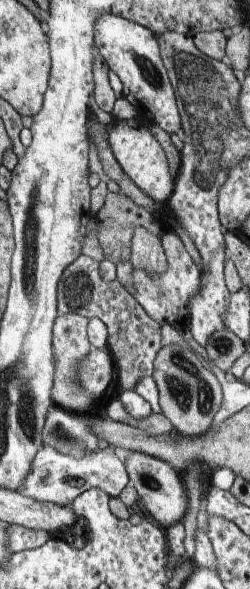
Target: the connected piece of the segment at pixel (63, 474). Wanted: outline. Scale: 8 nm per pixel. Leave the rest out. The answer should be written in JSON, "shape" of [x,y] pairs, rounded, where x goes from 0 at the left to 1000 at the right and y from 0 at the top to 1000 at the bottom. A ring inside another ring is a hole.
{"shape":[[[404,747],[400,759],[384,766],[368,766],[368,769],[344,766],[344,772],[328,772],[328,776],[264,772],[264,769],[240,769],[232,762],[172,756],[168,762],[144,769],[128,793],[120,793],[104,813],[88,817],[88,823],[72,827],[72,835],[136,849],[188,851],[240,857],[240,861],[264,861],[264,857],[288,857],[328,837],[360,830],[400,830],[436,846],[472,846],[488,830],[520,822],[516,818],[496,786],[472,779],[456,761],[424,749]]]}

